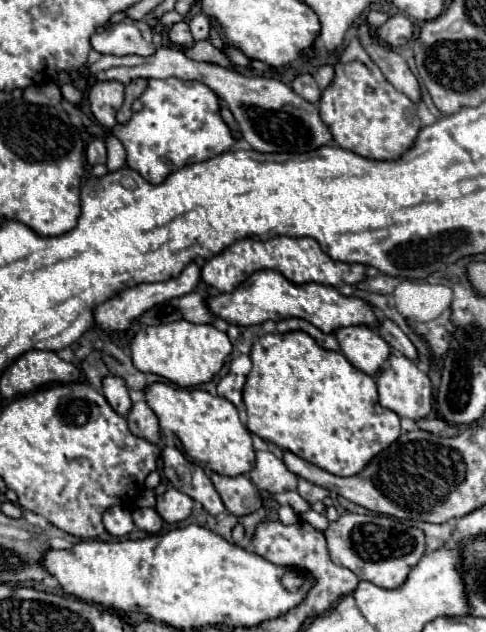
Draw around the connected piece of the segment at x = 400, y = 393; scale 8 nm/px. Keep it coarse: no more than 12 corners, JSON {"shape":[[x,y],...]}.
{"shape":[[401,353],[377,373],[379,403],[413,421],[431,413],[429,377]]}

